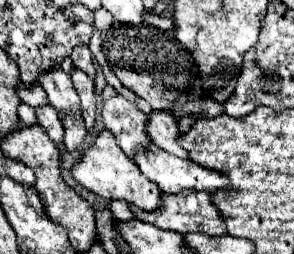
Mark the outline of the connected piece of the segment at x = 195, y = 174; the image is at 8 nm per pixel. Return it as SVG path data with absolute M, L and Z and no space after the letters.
M150 146L148 150L140 150L134 156L134 162L142 170L142 174L156 182L162 192L178 194L182 190L194 190L194 192L208 192L214 194L220 188L228 188L228 176L198 166L192 160L176 158L156 146Z

